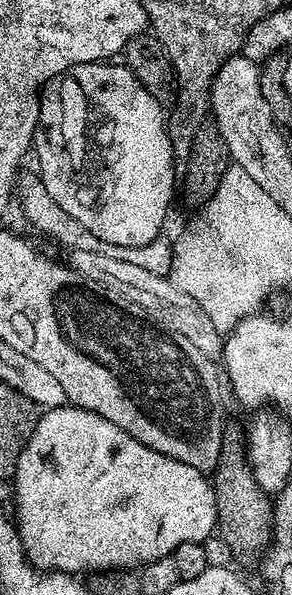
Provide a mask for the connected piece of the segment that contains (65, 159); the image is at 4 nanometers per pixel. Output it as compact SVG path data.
M125 63L77 64L52 77L40 93L40 118L32 145L33 155L38 155L36 172L45 195L115 249L142 248L152 243L166 220L170 199L176 196L174 155L166 118L163 105L144 90Z

